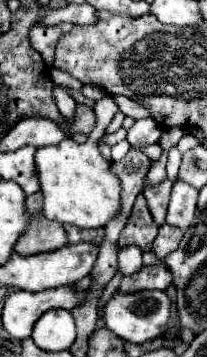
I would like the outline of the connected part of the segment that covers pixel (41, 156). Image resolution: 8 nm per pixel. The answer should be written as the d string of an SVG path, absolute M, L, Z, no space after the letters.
M105 95L97 101L97 127L93 129L95 135L87 139L87 143L77 145L73 139L65 139L59 145L41 147L35 153L37 175L41 181L41 191L45 197L43 215L51 221L69 223L79 229L99 229L105 227L111 219L121 213L121 185L119 177L111 173L111 163L101 155L98 140L105 134L105 127L109 125L119 107L115 105L111 95Z

